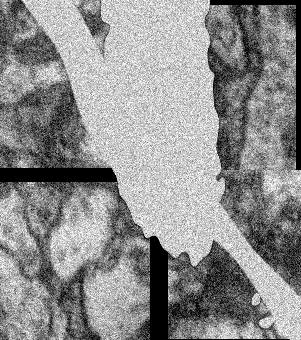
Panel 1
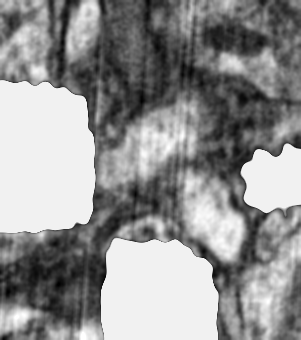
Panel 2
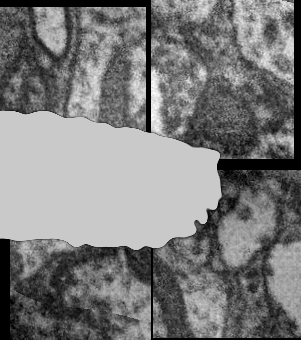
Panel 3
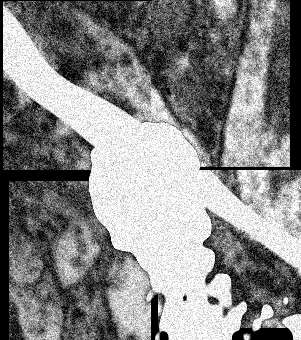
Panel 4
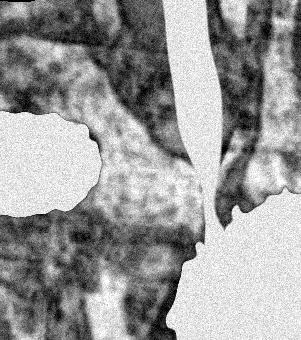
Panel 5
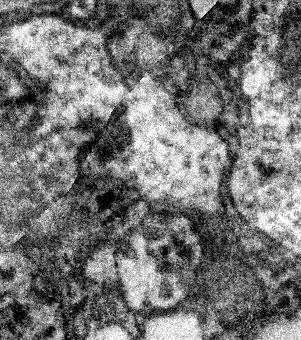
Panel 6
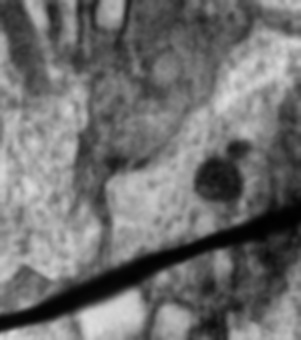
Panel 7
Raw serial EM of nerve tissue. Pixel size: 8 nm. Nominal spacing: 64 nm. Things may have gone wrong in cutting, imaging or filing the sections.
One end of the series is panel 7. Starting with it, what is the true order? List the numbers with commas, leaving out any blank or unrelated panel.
7, 6, 5, 4, 3, 2, 1

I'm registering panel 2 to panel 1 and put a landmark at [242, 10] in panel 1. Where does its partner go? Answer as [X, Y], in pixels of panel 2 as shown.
[64, 14]

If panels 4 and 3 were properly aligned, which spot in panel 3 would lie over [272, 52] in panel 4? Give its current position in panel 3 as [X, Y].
[103, 73]

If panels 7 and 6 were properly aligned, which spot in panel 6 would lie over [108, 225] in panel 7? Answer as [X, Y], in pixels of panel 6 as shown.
[223, 180]

